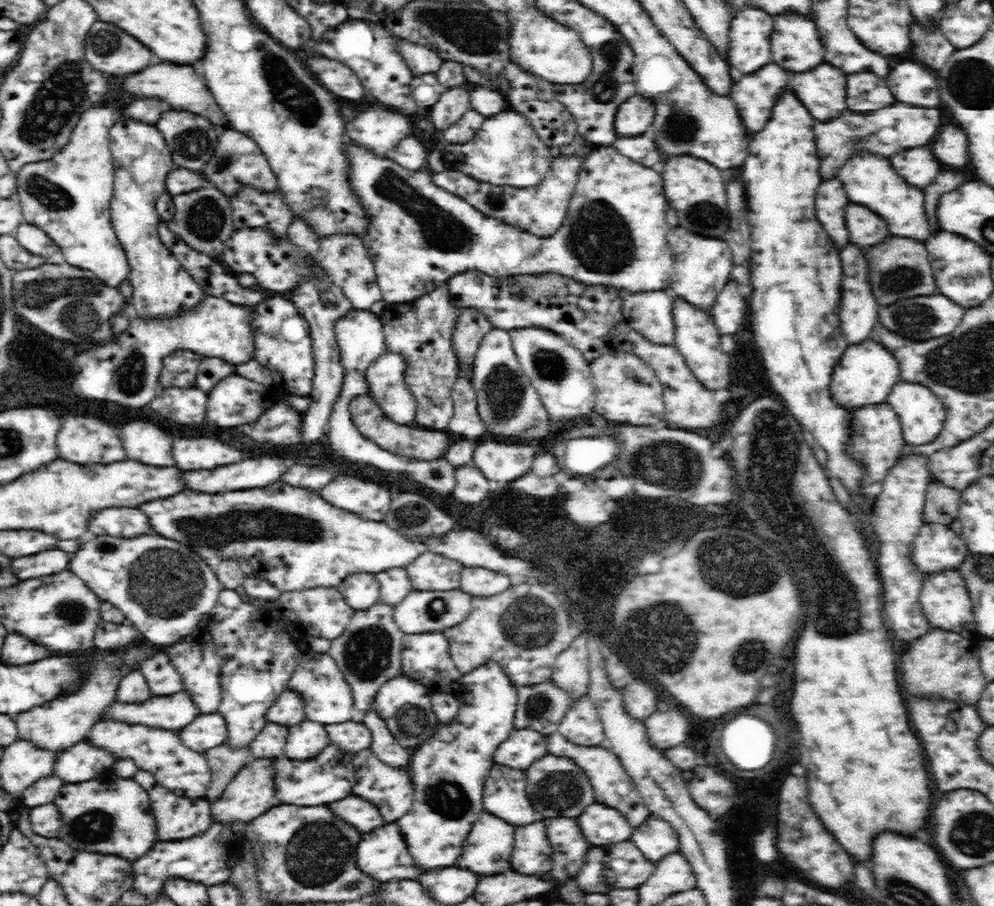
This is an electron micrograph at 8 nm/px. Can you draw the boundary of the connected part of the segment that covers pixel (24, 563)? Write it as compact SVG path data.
M46 550L28 558L14 558L16 574L20 574L20 578L24 580L62 572L64 568L68 568L68 560L70 560L70 554L62 550Z

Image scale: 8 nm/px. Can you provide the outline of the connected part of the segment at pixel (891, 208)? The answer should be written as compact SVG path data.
M852 156L844 166L840 167L836 177L844 182L843 188L848 198L856 204L862 204L876 212L878 216L886 216L884 222L893 237L903 237L919 240L925 243L930 236L928 220L924 218L924 192L898 178L892 168L891 162L876 156Z

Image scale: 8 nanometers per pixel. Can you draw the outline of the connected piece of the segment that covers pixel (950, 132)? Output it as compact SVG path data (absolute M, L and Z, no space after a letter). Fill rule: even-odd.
M948 124L932 140L932 152L942 164L956 168L968 164L968 137L960 126Z

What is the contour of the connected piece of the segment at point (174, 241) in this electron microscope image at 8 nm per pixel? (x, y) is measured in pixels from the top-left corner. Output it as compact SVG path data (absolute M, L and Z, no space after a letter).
M159 217L159 236L160 239L163 240L164 246L168 247L172 255L176 256L176 259L191 275L192 278L200 284L200 289L206 294L216 294L215 298L224 298L228 300L230 303L246 305L248 307L257 307L260 302L263 302L265 299L270 297L270 294L258 287L252 288L242 288L238 283L237 275L228 271L228 269L221 263L218 263L216 259L210 259L210 257L206 257L190 248L190 246L186 245L184 241L176 238L176 236L172 235L168 231L168 227L166 227L165 220L162 217Z

